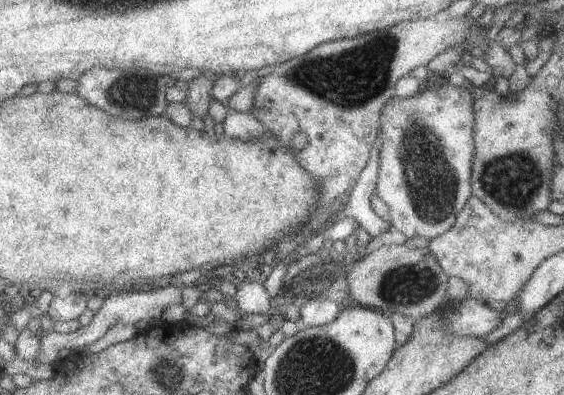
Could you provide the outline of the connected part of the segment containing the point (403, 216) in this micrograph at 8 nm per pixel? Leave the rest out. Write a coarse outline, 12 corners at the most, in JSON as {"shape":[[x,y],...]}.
{"shape":[[475,86],[395,97],[378,196],[407,238],[474,197]]}

